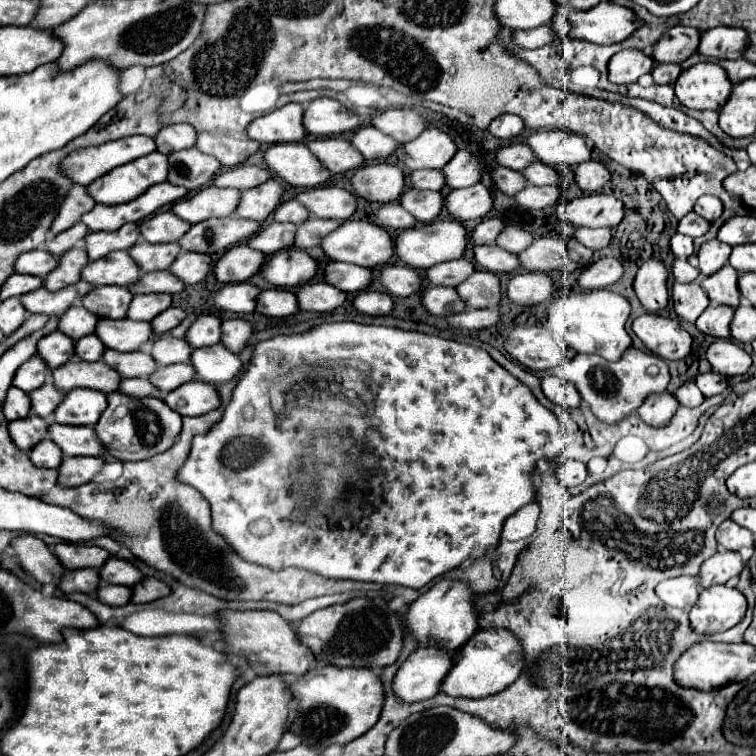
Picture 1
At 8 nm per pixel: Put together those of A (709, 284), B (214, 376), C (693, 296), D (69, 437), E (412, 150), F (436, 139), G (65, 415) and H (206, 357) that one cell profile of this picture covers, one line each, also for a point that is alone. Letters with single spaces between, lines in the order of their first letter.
A
B H
C
D
E F
G

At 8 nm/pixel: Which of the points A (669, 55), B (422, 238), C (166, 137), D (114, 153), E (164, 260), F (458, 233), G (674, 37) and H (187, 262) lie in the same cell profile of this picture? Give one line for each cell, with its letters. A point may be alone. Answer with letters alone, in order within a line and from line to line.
A G
B F
C
D
E
H

